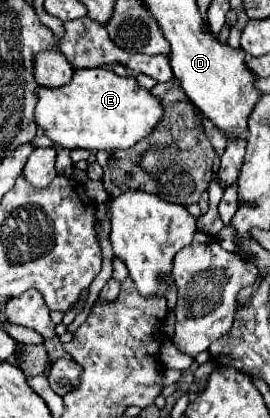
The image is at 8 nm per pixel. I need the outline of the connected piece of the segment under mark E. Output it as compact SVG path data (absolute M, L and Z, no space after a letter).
M81 68L75 70L69 84L63 88L37 88L37 106L35 106L35 124L43 128L45 136L63 148L85 148L85 150L115 150L131 148L135 142L145 138L151 128L161 118L161 104L149 90L141 88L135 78L117 76L109 68Z

